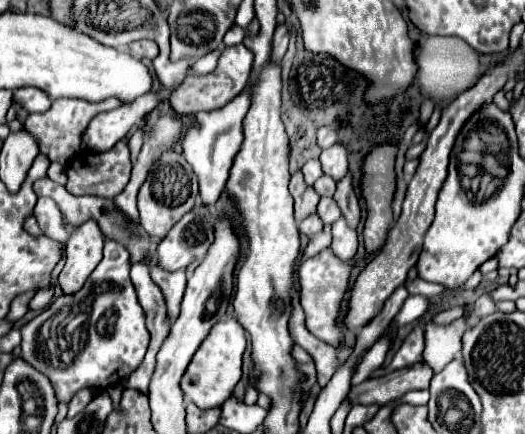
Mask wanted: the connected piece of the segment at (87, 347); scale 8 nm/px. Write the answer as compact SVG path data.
M105 239L103 259L87 279L83 289L71 295L59 295L45 311L41 311L37 317L33 317L21 327L23 333L21 357L51 381L59 403L71 401L71 397L83 387L107 389L111 383L121 383L123 379L129 377L129 373L133 373L141 365L149 345L149 331L145 325L145 313L137 301L137 293L129 279L129 269L131 265L129 265L127 249L115 245L115 241Z

